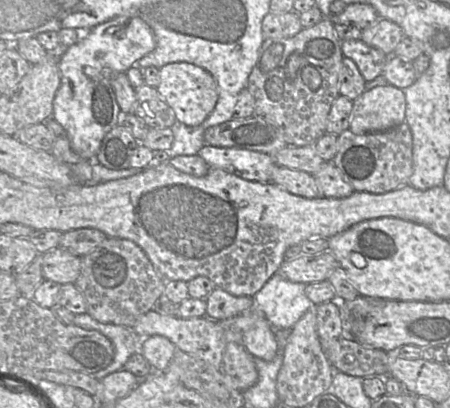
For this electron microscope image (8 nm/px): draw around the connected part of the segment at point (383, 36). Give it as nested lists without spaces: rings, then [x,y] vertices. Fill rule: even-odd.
[[[380,19],[361,31],[360,40],[370,47],[381,50],[387,56],[393,56],[396,46],[404,37],[400,26],[388,19]]]

